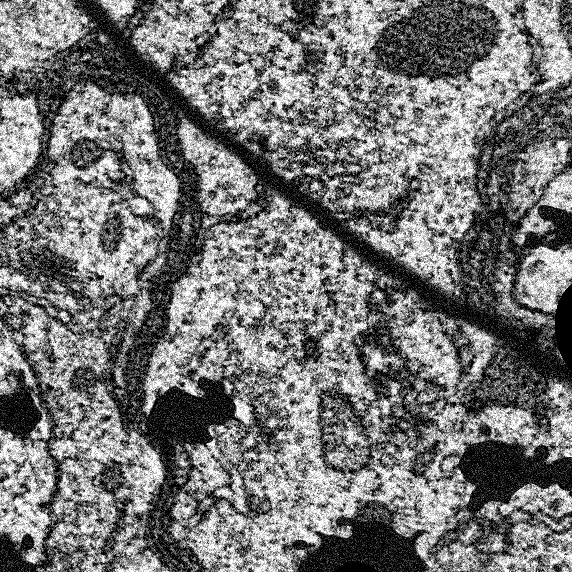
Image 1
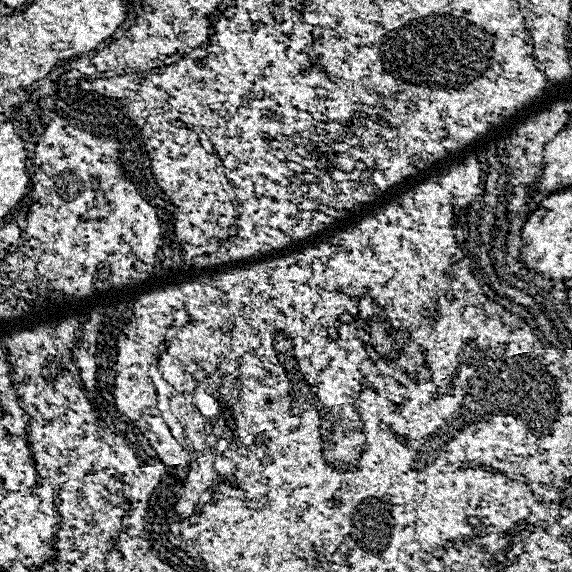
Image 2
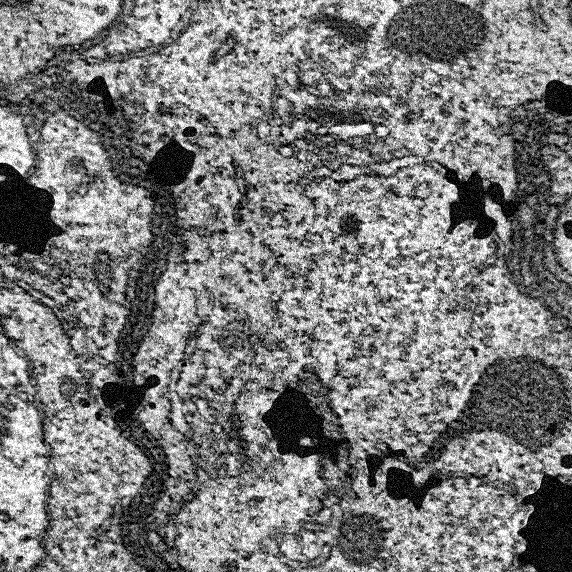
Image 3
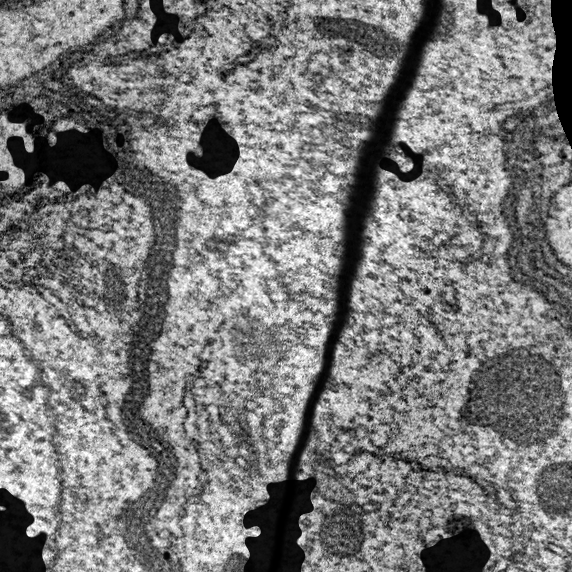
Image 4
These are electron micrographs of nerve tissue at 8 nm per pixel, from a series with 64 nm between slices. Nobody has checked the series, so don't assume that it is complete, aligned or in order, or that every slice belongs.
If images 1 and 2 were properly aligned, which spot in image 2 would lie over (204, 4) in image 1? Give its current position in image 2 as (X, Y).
(204, 3)

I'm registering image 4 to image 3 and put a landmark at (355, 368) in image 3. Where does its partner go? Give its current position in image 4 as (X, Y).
(342, 363)

